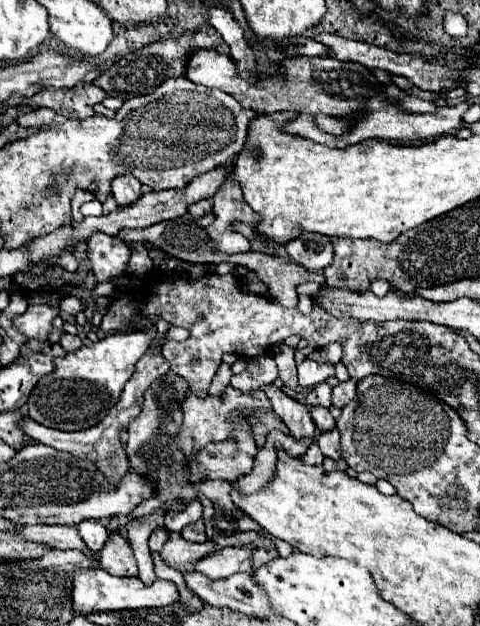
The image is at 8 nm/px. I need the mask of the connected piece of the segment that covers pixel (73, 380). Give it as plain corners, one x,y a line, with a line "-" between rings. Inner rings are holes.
153,329
149,333
113,333
89,347
81,347
73,353
67,353
65,357
55,359
55,371
39,379
31,391
27,415
45,427
61,431
79,431
97,425
117,403
121,389
135,373
135,363
149,351
153,333

